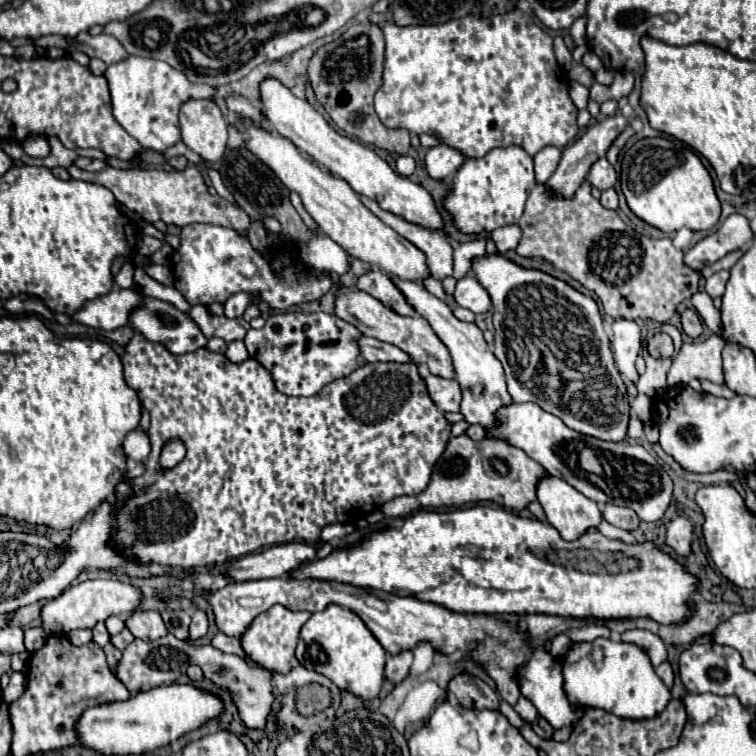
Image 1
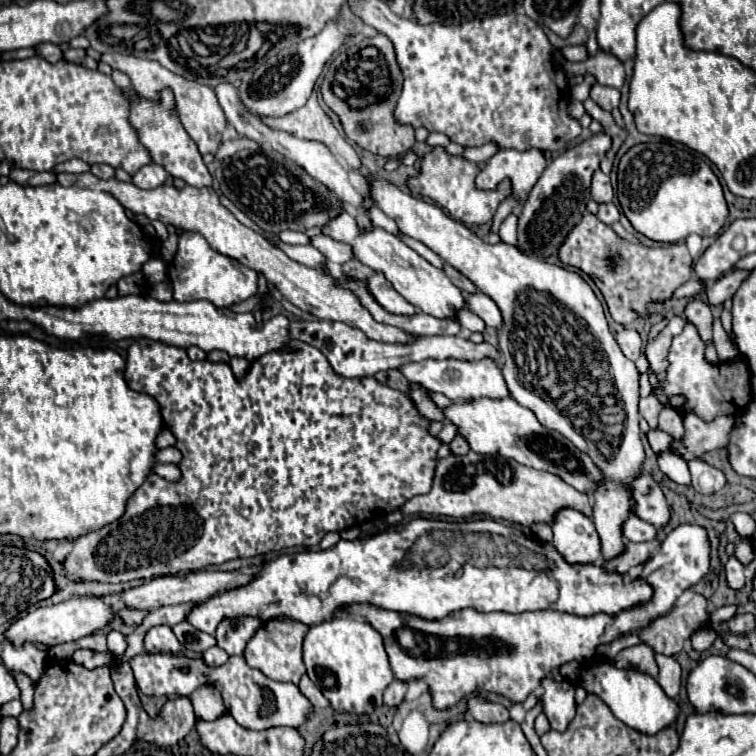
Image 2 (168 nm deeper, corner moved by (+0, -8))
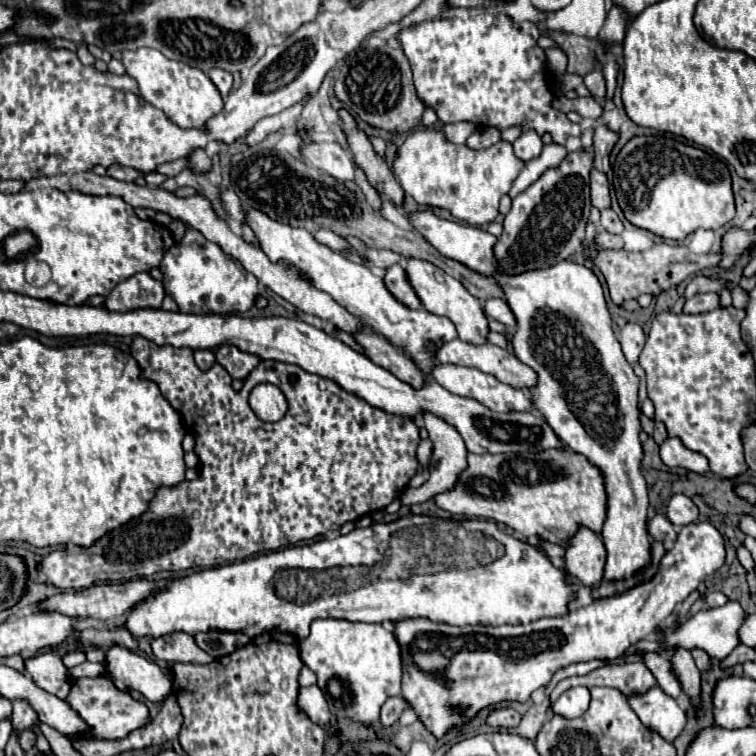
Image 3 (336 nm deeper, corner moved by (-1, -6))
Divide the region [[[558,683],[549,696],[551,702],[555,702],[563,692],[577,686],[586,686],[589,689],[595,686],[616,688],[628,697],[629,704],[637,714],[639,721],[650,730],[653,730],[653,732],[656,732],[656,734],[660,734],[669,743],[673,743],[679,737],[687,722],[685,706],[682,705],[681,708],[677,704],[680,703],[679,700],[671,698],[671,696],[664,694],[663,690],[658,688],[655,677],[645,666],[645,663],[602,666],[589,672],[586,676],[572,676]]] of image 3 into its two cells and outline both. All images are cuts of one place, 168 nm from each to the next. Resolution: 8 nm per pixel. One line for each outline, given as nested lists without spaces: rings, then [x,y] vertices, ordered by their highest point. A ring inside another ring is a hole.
[[[623,663],[621,665],[602,666],[589,672],[586,676],[572,676],[558,682],[549,698],[555,702],[563,692],[577,686],[586,688],[616,688],[627,697],[642,696],[650,688],[658,686],[655,677],[645,663]]]
[[[658,686],[650,688],[642,696],[628,697],[631,708],[643,725],[660,734],[663,739],[673,743],[687,722],[685,706],[679,706],[679,700],[664,694]]]

